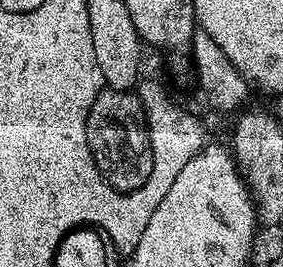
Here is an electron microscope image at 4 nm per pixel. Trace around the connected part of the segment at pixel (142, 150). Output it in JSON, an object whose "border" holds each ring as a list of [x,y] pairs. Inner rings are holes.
{"border":[[[106,87],[100,92],[96,101],[92,101],[92,109],[88,109],[86,136],[88,149],[94,158],[94,168],[112,190],[138,190],[144,181],[148,181],[153,161],[149,129],[146,127],[142,101],[133,90],[121,91],[115,87]]]}

